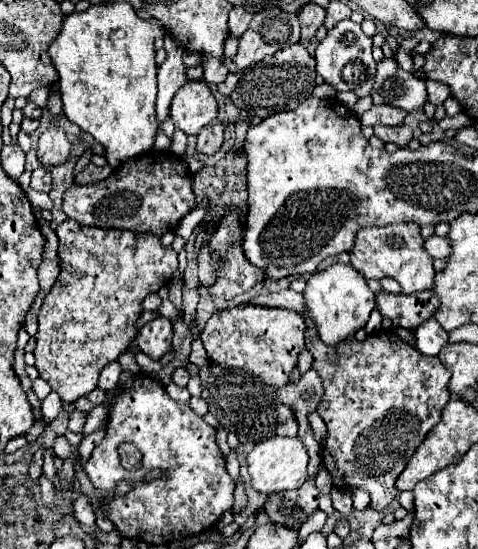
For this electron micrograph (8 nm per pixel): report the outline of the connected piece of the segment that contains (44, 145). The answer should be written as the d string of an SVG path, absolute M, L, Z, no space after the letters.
M52 126L40 134L36 154L38 154L38 160L44 168L64 164L70 154L70 142L66 140L66 136L60 128Z

